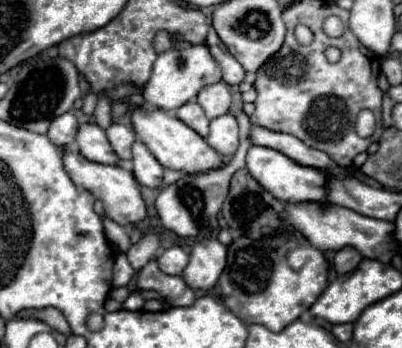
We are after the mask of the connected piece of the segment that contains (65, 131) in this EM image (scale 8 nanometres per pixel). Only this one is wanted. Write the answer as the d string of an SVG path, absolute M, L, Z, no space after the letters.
M63 113L55 121L51 121L51 127L49 127L47 137L49 137L51 143L65 147L65 145L69 145L69 143L75 141L77 127L79 127L77 117L73 113Z

